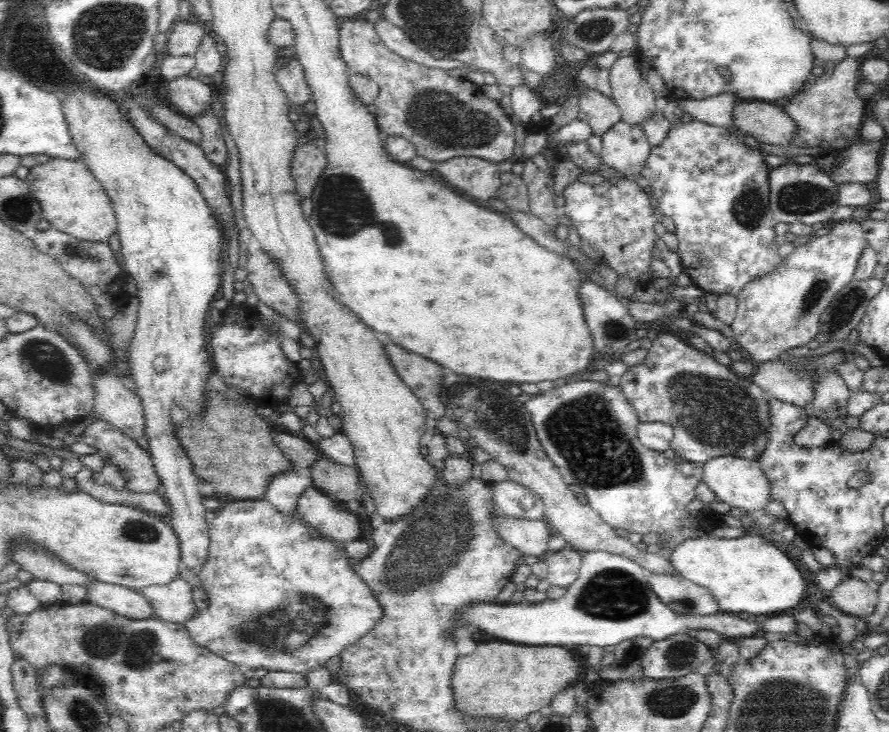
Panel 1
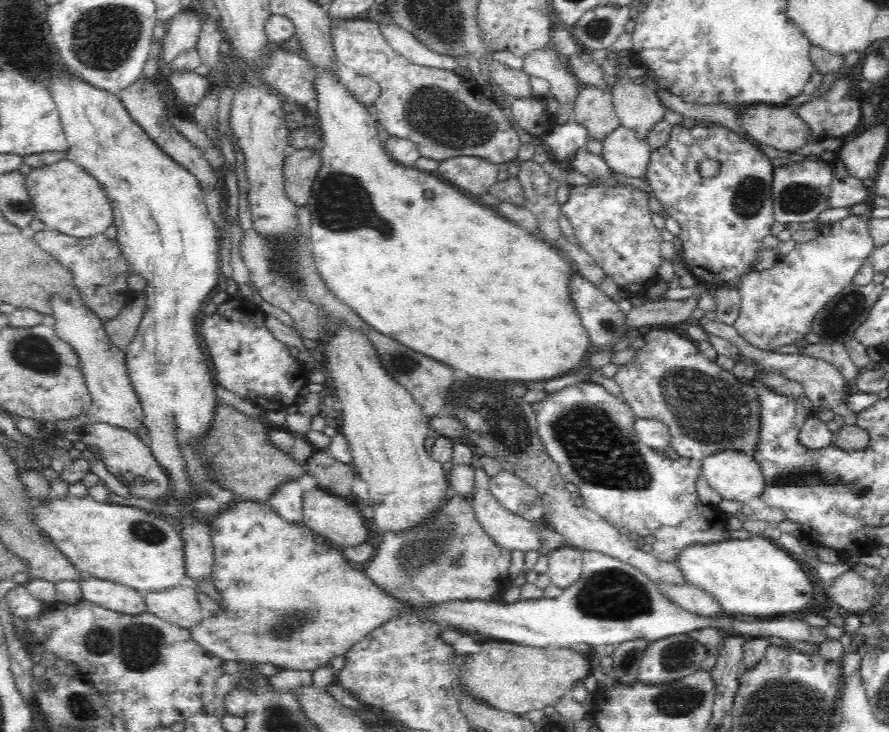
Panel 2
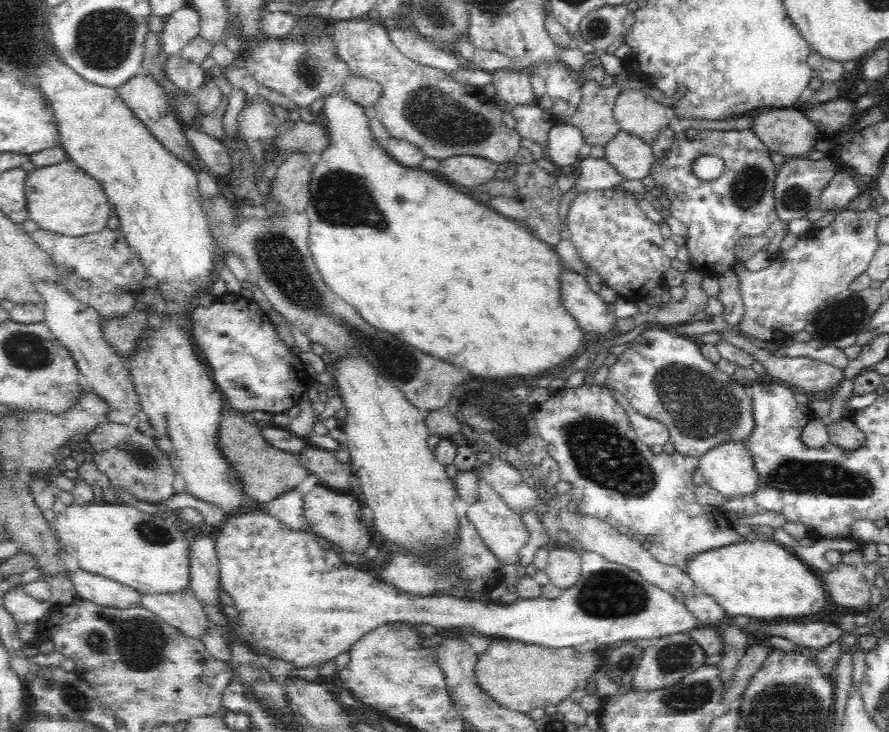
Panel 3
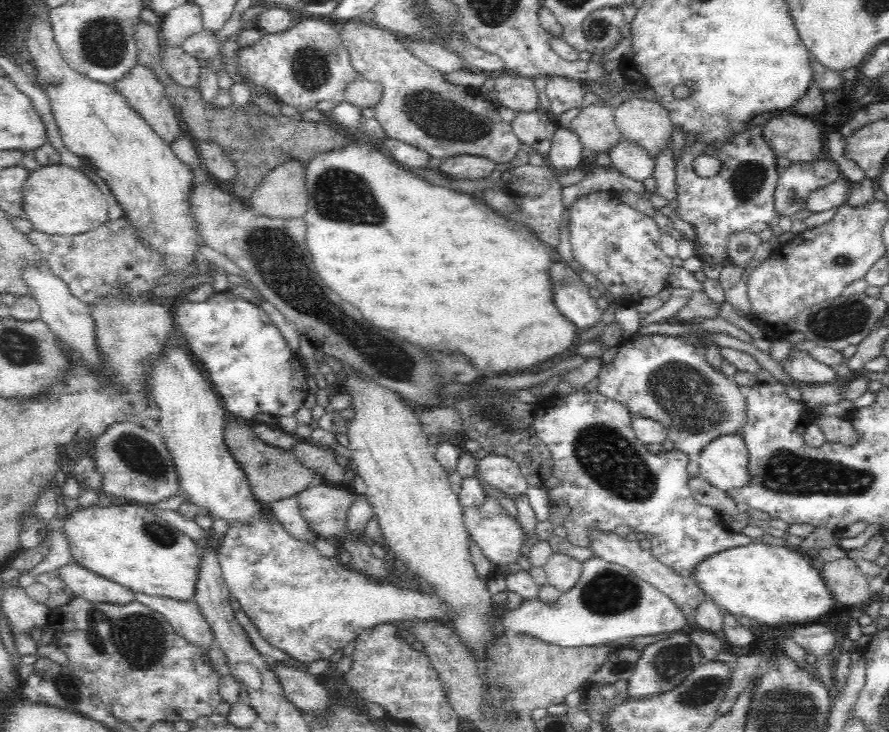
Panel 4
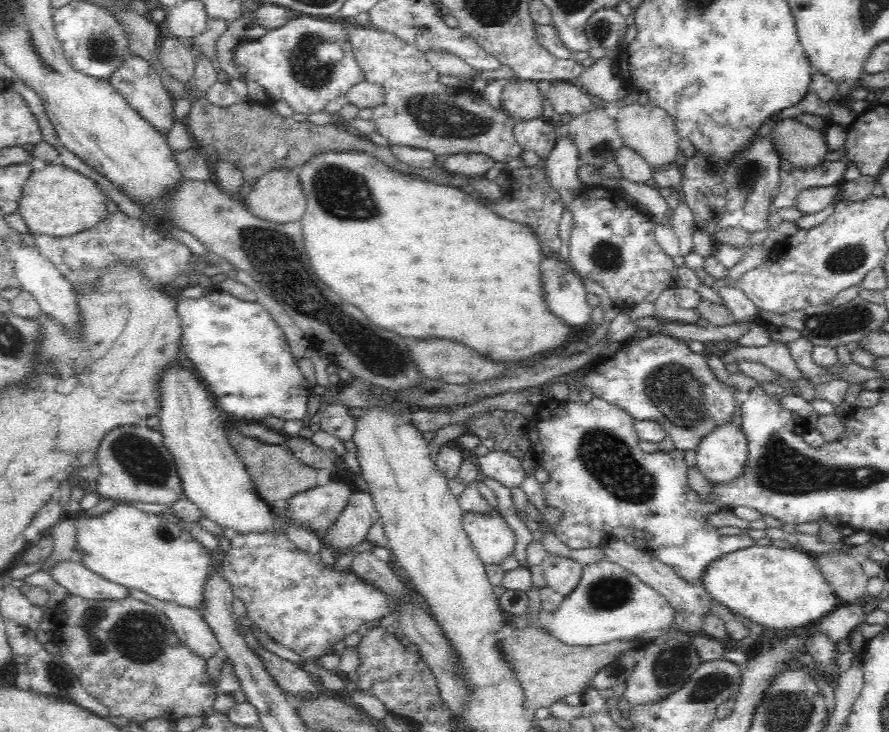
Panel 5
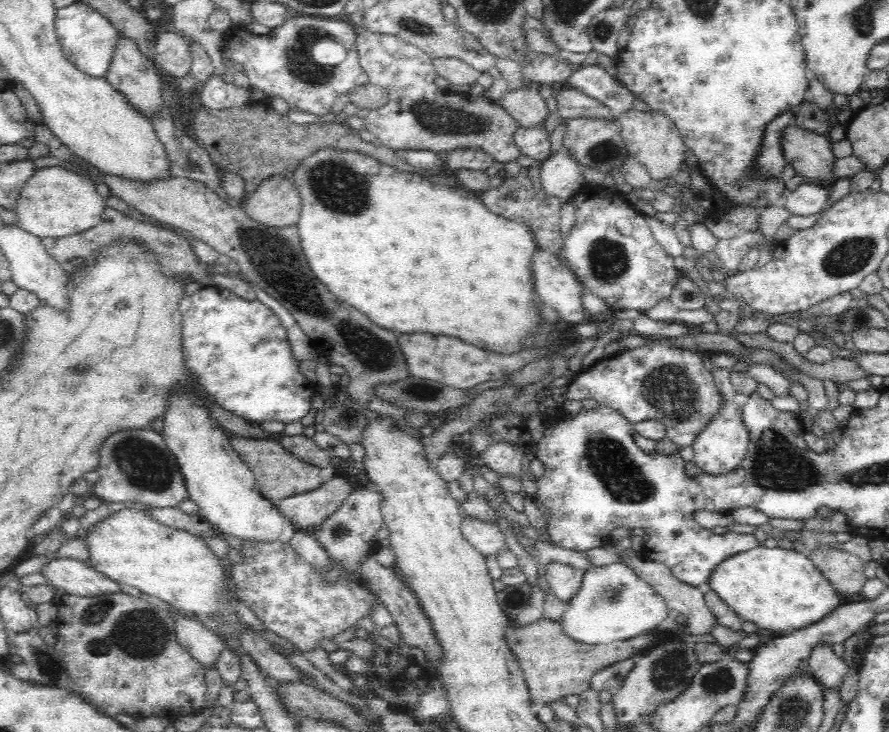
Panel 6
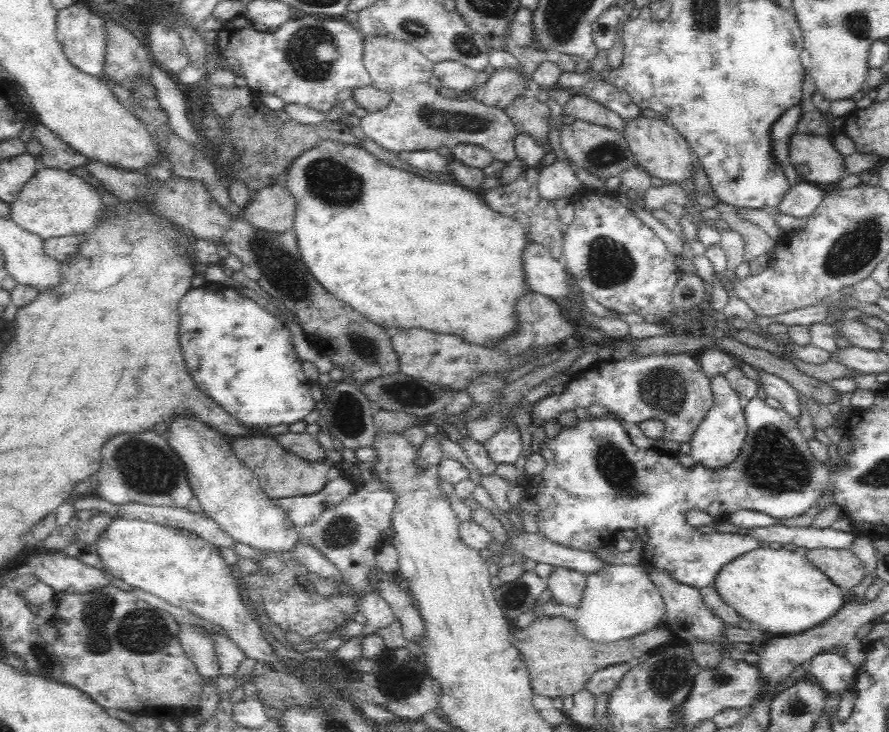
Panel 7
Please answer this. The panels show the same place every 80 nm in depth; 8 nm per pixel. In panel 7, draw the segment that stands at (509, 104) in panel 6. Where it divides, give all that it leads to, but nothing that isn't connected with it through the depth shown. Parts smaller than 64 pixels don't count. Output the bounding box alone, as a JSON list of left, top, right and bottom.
[505,95,552,151]

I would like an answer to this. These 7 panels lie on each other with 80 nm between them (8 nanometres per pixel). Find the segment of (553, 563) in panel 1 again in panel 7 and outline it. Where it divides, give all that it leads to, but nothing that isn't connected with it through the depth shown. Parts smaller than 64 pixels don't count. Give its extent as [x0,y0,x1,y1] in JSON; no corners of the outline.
[548,567,587,608]

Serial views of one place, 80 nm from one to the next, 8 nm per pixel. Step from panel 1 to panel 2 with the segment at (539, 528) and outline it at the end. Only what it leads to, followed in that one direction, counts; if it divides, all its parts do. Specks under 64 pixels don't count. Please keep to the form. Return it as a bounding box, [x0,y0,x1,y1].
[472,464,543,554]

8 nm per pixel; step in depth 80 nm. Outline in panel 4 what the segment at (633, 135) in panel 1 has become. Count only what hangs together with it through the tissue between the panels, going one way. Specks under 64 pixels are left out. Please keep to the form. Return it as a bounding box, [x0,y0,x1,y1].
[608,139,655,182]

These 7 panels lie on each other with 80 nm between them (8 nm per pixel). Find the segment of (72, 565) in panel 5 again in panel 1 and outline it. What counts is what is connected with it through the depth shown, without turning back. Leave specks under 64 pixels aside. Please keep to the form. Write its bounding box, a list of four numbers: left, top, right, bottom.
[86,581,151,619]

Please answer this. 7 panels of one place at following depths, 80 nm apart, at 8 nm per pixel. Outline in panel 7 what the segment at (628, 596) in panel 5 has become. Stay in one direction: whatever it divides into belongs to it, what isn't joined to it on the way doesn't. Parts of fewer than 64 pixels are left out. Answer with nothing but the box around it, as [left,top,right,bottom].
[564,563,666,643]

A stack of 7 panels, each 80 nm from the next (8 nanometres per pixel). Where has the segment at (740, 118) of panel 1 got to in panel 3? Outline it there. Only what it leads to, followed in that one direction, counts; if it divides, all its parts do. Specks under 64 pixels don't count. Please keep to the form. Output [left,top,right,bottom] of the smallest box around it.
[752,107,819,158]

